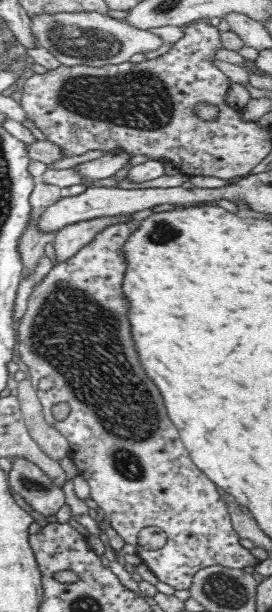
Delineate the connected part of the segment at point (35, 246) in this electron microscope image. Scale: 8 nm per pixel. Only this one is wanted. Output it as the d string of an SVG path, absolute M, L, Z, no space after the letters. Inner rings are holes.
M44 209L35 210L35 216L31 218L31 223L24 235L22 235L18 245L18 250L20 250L25 268L23 277L26 277L26 275L36 269L36 263L38 263L39 258L46 251L46 246L53 244L59 233L59 231L43 231L39 227L39 221L37 219L39 219L38 215L42 211Z

